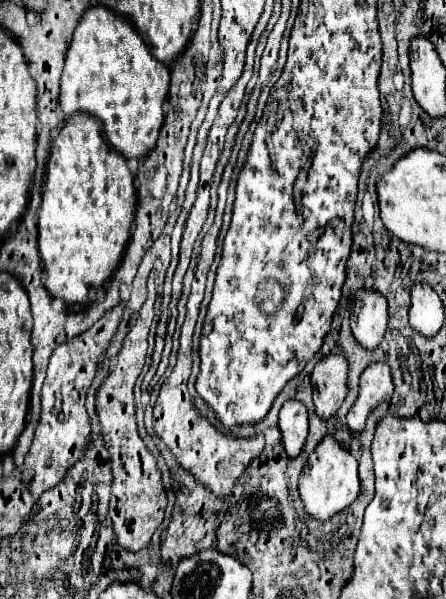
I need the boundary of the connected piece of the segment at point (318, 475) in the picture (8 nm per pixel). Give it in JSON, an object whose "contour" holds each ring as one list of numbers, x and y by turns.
{"contour":[[325,435,325,439,321,439,315,451,309,455,299,477,299,493,305,503,305,511,319,521,329,521,335,513,339,513,343,507,353,503,353,499,357,499,359,495,357,461,345,449,345,445,339,443,333,435]]}

